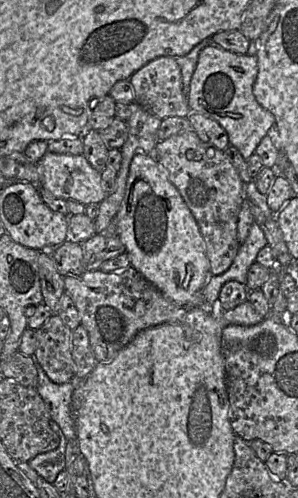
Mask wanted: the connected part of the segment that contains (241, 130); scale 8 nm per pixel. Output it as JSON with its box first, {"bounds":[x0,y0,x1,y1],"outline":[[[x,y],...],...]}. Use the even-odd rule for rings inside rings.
{"bounds":[187,43,275,160],"outline":[[[212,43],[205,47],[199,54],[197,66],[187,94],[188,105],[191,112],[204,115],[217,121],[226,130],[229,144],[236,147],[245,160],[255,153],[261,140],[275,124],[274,115],[264,109],[254,96],[253,86],[257,76],[258,61],[256,55],[236,54]]]}

